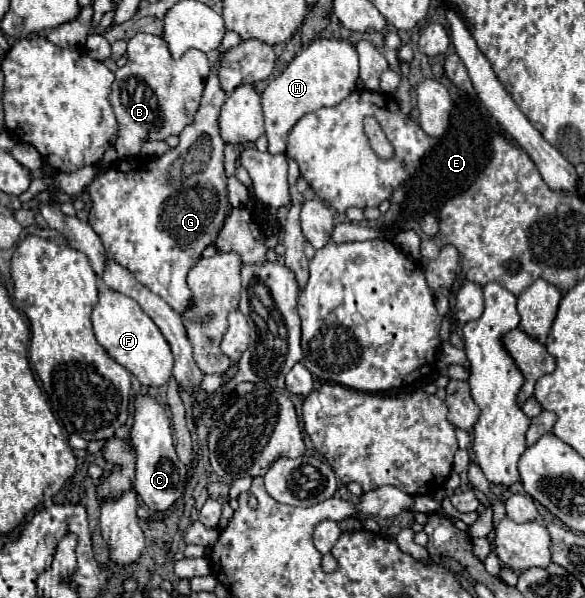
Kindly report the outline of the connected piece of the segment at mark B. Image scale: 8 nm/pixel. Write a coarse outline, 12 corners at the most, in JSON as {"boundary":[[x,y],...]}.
{"boundary":[[137,34],[115,72],[121,160],[179,134],[199,108],[207,56],[173,58]]}

